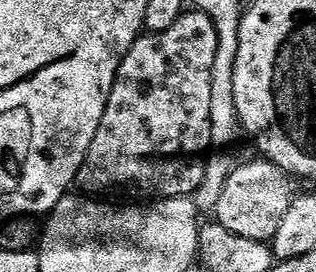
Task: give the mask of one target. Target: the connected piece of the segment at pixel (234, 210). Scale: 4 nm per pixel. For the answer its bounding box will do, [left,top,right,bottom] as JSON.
[213,159,293,243]

